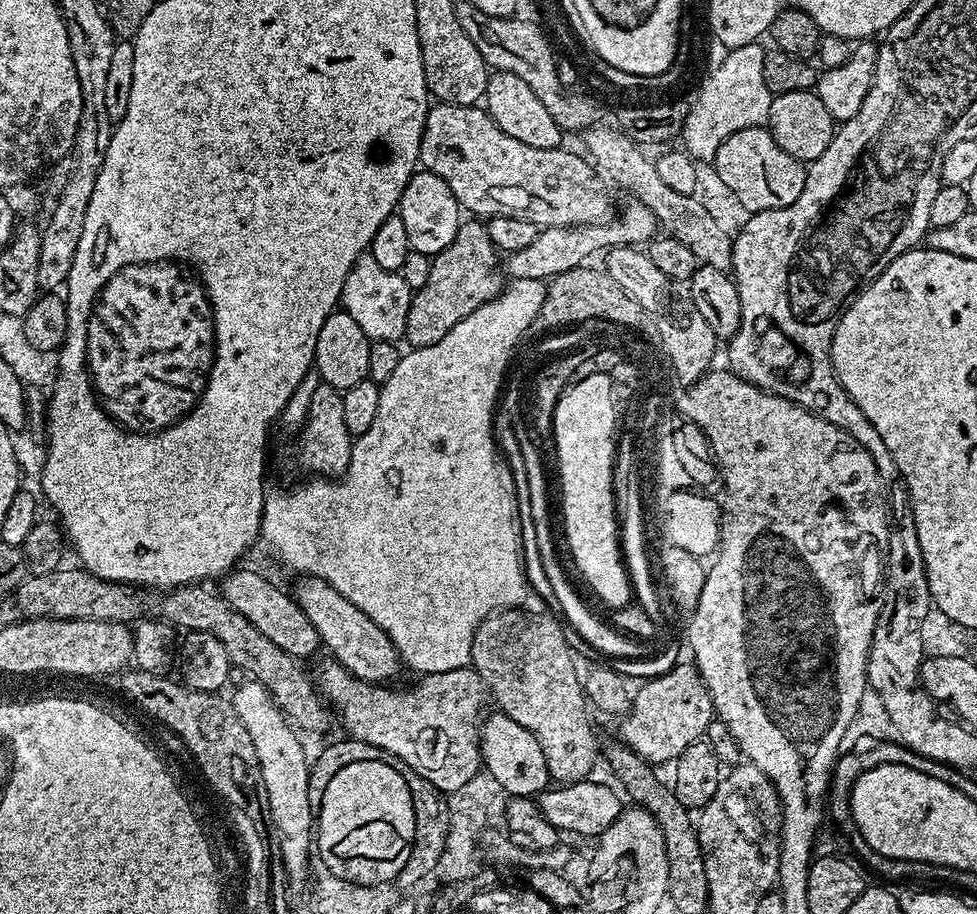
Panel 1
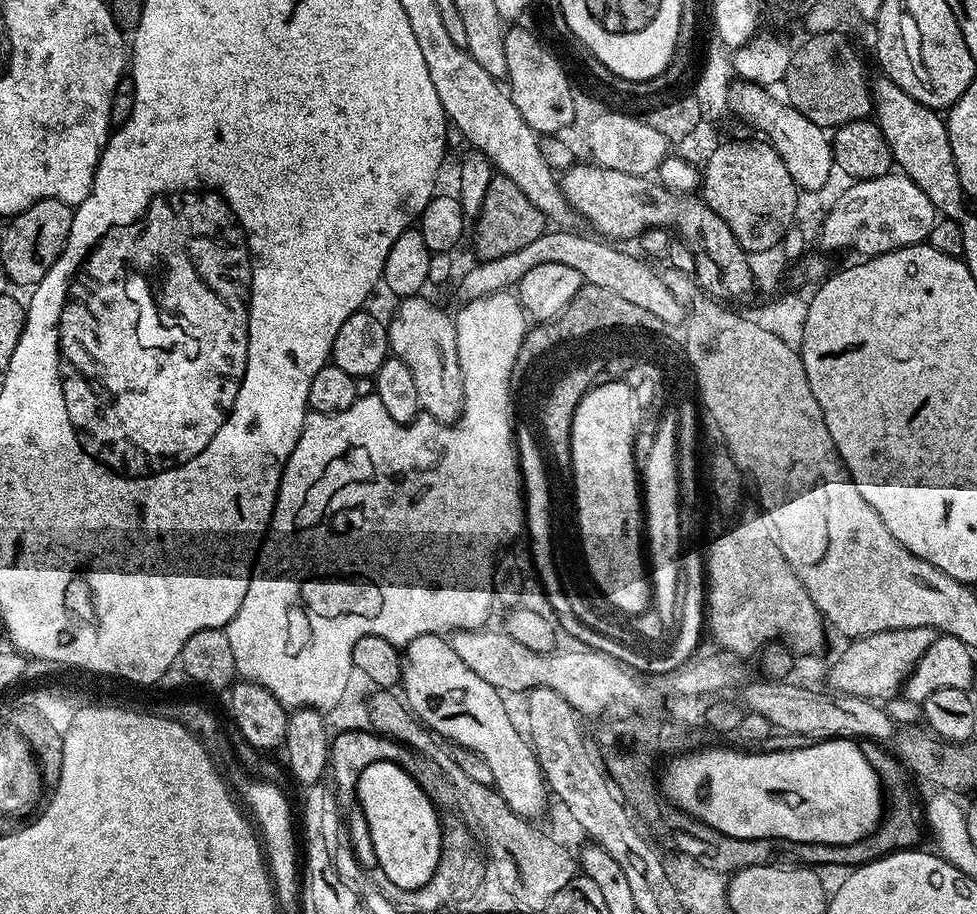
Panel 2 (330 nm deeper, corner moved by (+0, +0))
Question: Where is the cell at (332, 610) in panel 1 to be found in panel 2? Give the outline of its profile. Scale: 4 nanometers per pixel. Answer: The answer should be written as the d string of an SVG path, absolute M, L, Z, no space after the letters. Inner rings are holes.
M443 635L419 636L406 645L402 652L400 684L408 708L425 727L445 741L453 740L456 748L470 750L486 761L496 791L518 815L536 818L540 811L545 811L550 791L536 761L536 751L525 733L510 722L505 697L490 682L482 682L454 654L451 643Z

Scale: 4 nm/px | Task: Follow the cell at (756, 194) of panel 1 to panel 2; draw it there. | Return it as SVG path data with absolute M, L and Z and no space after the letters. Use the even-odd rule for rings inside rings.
M736 140L733 144L717 143L708 153L702 164L702 199L711 206L714 214L730 226L734 238L743 246L745 252L770 250L779 245L789 227L795 221L795 204L798 189L794 178L790 178L790 170L786 170L786 162L778 158L778 154L767 142L755 144L752 140Z

